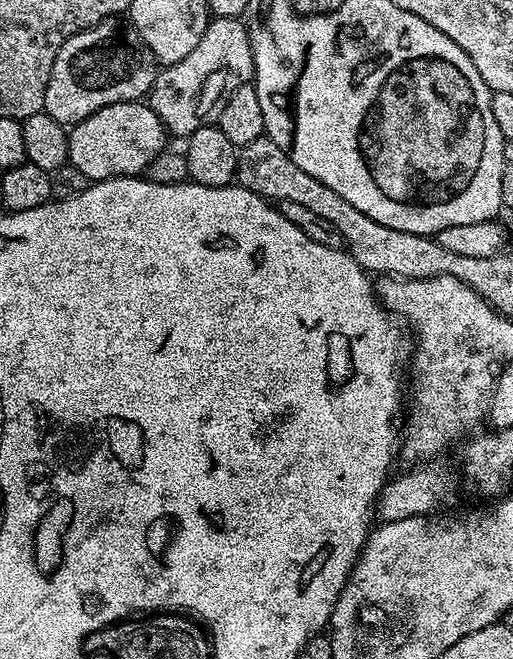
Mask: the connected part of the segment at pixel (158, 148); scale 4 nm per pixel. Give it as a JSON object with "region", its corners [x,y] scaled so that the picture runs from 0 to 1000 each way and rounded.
{"region":[[[273,152],[199,161],[175,179],[138,190],[133,200],[133,247],[152,252],[173,276],[218,273],[226,267],[273,267],[292,246],[322,229],[324,196],[296,159]]]}

